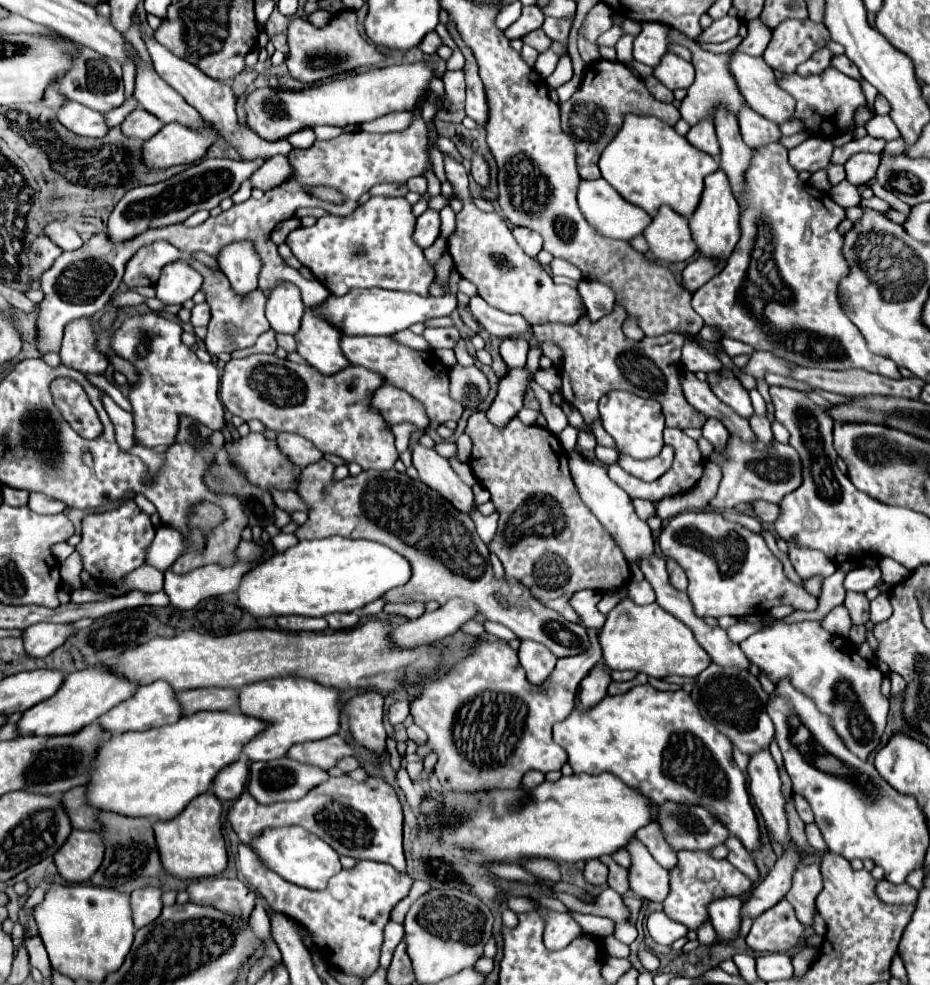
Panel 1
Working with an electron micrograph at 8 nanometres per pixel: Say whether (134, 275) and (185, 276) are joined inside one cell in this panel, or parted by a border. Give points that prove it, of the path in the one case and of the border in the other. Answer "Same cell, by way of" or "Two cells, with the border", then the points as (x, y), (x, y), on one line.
Two cells, with the border (154, 286), (166, 265), (186, 257)

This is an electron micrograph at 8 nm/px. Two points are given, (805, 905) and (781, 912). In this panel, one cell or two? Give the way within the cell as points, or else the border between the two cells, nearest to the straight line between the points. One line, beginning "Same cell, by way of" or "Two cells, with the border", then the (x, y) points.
Two cells, with the border (785, 898), (792, 904), (798, 921), (809, 930)

